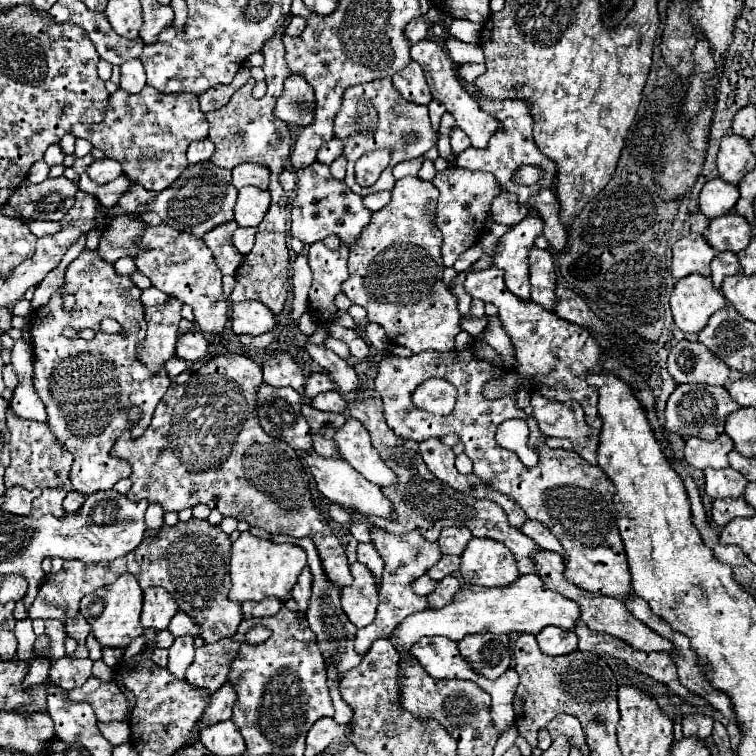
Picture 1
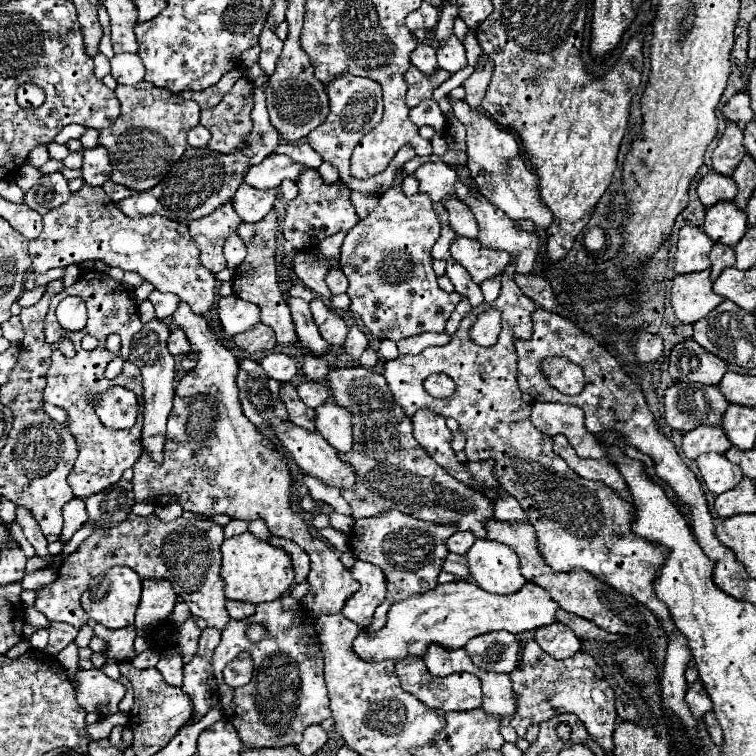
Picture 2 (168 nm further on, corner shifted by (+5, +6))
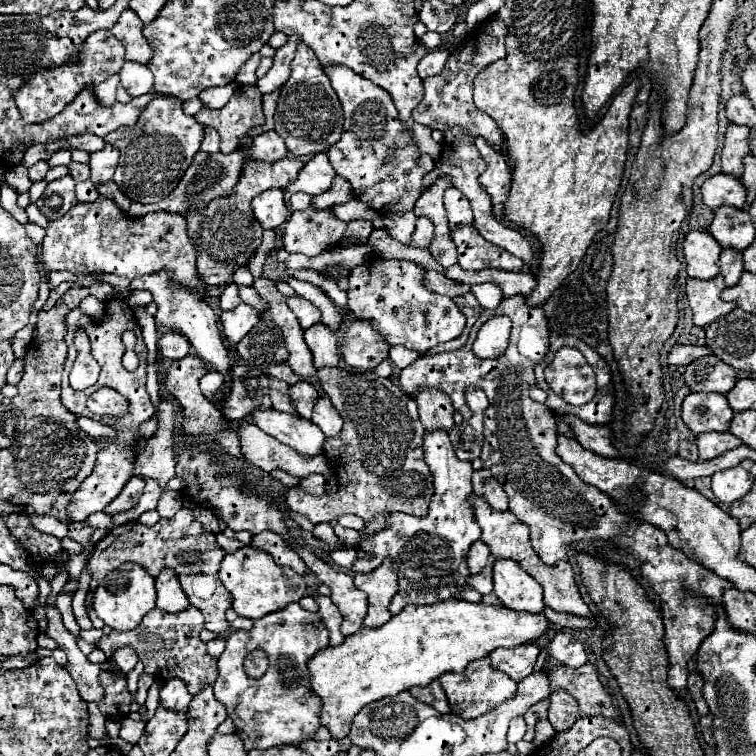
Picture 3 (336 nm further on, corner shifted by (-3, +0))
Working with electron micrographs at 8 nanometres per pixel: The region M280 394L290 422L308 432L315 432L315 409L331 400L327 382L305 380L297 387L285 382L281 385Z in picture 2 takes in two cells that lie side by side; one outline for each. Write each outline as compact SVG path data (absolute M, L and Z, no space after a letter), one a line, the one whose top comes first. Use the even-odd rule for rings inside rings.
M303 381L297 387L299 398L311 409L317 409L321 404L331 400L327 382Z
M291 382L282 383L280 394L287 408L290 422L295 424L295 426L308 430L308 432L315 432L315 409L308 408L304 404L304 401L298 396L296 387Z

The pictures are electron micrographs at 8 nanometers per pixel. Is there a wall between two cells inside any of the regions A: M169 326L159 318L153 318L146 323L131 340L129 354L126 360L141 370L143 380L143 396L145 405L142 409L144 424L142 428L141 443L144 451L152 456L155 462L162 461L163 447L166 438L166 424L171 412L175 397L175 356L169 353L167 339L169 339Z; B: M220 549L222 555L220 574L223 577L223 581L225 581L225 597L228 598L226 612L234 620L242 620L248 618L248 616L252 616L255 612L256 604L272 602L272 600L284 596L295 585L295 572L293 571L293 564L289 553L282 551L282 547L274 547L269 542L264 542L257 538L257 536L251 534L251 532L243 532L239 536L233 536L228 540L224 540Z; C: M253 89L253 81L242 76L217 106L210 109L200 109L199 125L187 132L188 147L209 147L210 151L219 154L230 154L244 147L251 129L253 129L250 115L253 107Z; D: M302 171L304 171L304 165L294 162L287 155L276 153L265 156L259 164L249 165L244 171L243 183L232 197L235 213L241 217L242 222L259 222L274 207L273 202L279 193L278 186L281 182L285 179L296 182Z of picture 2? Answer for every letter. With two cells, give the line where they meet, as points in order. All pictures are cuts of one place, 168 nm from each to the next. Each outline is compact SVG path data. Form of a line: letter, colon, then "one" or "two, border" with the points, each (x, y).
A: one
B: two, border (227, 599), (245, 600), (255, 605)
C: two, border (200, 122), (210, 134), (207, 142), (208, 146)
D: two, border (243, 183), (248, 183), (260, 189), (277, 189)

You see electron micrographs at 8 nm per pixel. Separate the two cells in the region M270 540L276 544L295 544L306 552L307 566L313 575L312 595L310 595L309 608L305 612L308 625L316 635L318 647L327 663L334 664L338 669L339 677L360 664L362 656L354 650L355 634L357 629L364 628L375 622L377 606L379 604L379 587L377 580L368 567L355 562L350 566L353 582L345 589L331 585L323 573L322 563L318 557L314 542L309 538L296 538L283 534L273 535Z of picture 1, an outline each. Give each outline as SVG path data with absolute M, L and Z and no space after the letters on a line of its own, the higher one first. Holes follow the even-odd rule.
M283 534L273 535L270 540L276 544L295 544L306 552L307 566L311 570L313 575L312 595L310 595L309 608L305 612L308 625L310 629L316 635L318 647L322 652L323 658L327 663L334 664L338 669L339 677L343 676L343 673L348 672L351 668L355 668L360 664L362 656L360 653L354 650L355 634L357 632L356 626L350 622L350 619L346 617L344 609L341 605L341 589L337 586L331 585L325 574L323 573L322 563L318 557L317 549L314 547L314 542L309 538L296 538L293 536L287 536Z
M360 562L353 563L350 570L353 582L341 589L341 605L346 617L359 629L375 622L379 587L371 570Z

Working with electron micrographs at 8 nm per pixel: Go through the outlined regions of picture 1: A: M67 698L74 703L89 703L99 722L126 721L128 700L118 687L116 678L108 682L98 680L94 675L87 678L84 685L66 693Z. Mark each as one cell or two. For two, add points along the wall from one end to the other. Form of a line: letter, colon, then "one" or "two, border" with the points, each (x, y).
A: one

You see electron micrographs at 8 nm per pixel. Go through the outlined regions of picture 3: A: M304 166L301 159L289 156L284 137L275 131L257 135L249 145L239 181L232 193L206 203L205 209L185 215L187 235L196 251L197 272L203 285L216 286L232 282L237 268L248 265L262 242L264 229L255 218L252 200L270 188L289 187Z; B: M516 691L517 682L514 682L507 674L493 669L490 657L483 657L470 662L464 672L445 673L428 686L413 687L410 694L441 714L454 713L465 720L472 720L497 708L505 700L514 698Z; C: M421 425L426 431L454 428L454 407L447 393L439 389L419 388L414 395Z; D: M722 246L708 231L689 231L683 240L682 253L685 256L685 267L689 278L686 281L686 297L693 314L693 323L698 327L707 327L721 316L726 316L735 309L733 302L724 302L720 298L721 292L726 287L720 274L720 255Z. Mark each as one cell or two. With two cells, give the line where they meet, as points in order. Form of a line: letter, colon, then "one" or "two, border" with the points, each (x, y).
A: two, border (245, 155), (251, 159), (258, 159), (269, 163), (288, 156)
B: two, border (438, 678), (438, 682), (444, 691), (452, 712)
C: one
D: two, border (719, 274), (710, 279), (689, 277)

